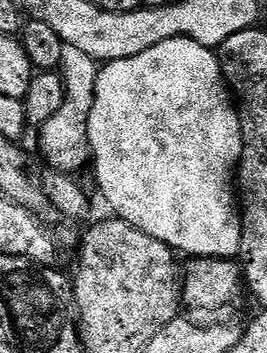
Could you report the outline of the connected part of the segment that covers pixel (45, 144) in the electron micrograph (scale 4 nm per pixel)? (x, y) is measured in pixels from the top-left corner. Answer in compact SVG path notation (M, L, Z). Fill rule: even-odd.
M64 43L60 74L66 87L65 99L55 115L40 127L40 151L48 159L53 172L74 175L91 158L89 117L97 91L98 63L78 47Z

